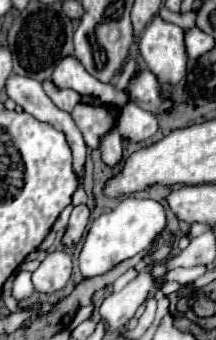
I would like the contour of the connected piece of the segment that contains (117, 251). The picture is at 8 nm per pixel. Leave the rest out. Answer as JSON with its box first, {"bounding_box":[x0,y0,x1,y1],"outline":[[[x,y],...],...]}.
{"bounding_box":[79,197,165,279],"outline":[[[125,197],[115,209],[99,215],[91,223],[83,249],[79,253],[79,269],[81,269],[83,279],[103,275],[111,271],[115,265],[123,263],[125,259],[131,259],[137,253],[149,249],[163,229],[165,229],[165,205],[163,203],[153,201],[153,199]]]}

